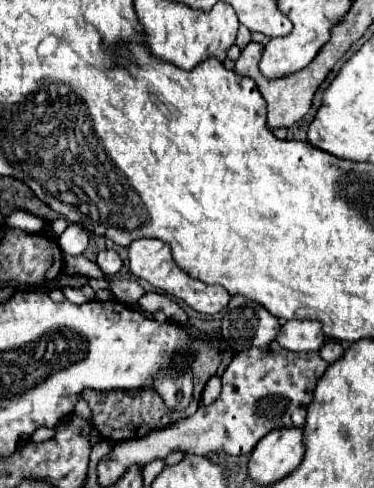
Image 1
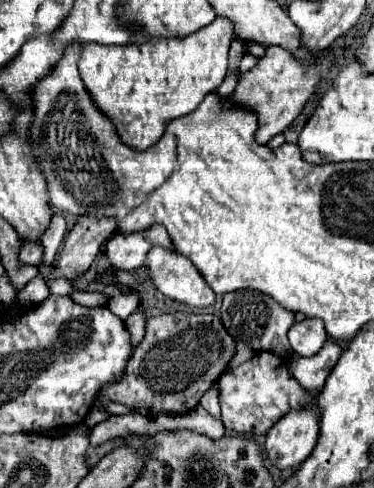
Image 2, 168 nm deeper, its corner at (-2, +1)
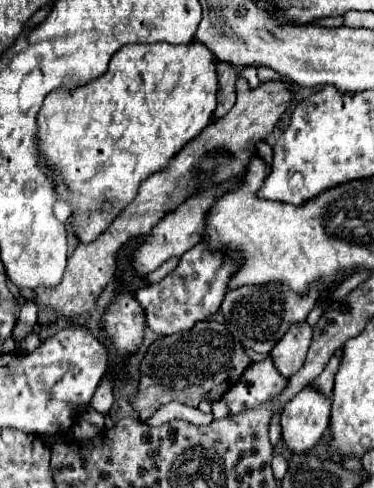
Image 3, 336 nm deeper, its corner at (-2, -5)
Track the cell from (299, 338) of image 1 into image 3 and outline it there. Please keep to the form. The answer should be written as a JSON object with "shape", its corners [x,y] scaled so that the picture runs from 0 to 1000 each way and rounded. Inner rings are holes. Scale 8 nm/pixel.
{"shape":[[[789,662],[783,674],[773,674],[762,682],[762,691],[751,695],[751,703],[741,703],[741,711],[730,711],[730,748],[741,752],[741,760],[751,760],[751,768],[778,773],[794,756],[805,756],[805,748],[816,744],[816,727],[821,715],[832,707],[832,670],[826,662]]]}

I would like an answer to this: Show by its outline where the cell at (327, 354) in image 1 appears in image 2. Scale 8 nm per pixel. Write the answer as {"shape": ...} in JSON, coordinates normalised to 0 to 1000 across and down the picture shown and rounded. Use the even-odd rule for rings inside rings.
{"shape":[[[880,695],[858,711],[858,719],[842,723],[842,732],[783,727],[778,740],[773,740],[773,760],[805,785],[810,797],[848,805],[869,789],[869,777],[880,773],[880,764],[885,764],[890,748],[901,744],[912,719],[917,715],[896,699]]]}

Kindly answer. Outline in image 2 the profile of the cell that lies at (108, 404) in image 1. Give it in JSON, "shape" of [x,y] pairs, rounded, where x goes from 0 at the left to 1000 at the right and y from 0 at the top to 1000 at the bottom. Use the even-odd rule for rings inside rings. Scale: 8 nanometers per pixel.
{"shape":[[[500,637],[420,645],[393,658],[388,691],[361,711],[356,732],[366,732],[366,764],[350,760],[324,781],[281,789],[265,814],[329,826],[361,846],[398,850],[404,859],[425,846],[495,850],[532,830],[537,809],[586,777],[623,723],[628,703],[586,650]]]}

